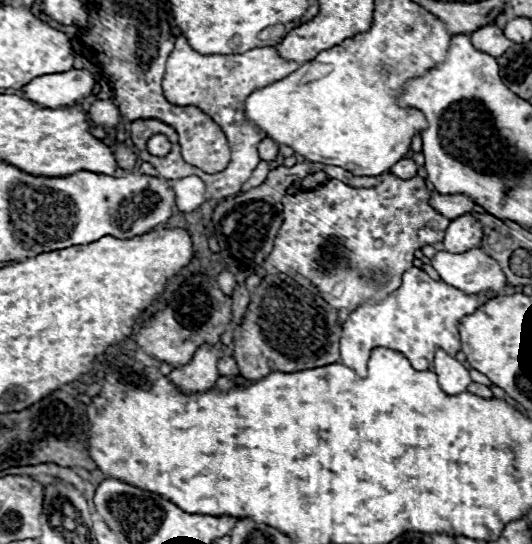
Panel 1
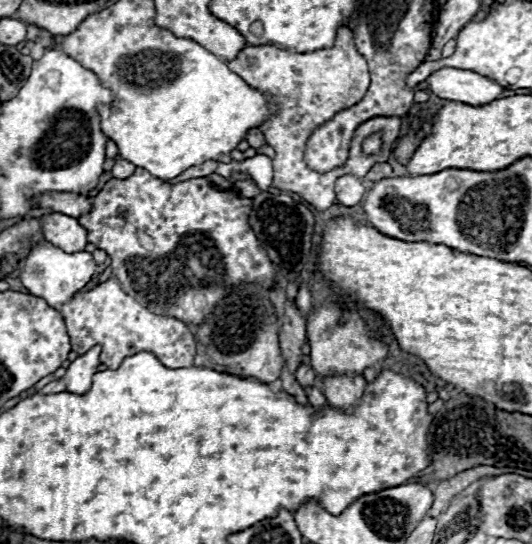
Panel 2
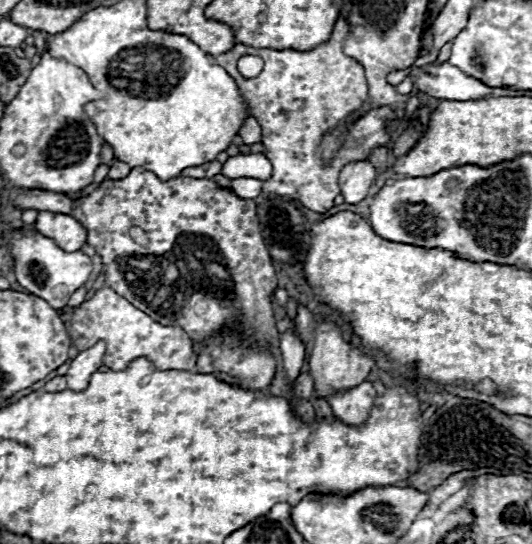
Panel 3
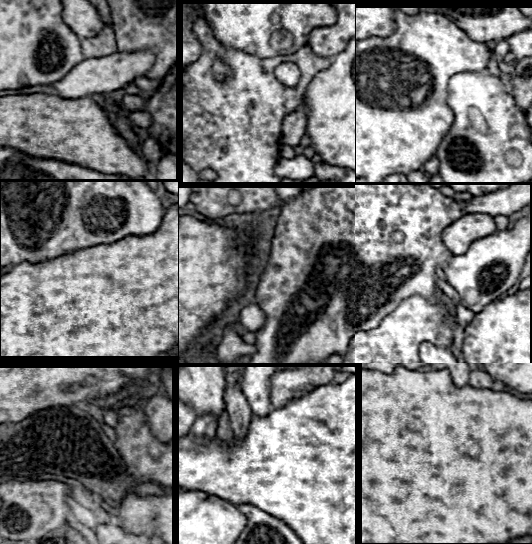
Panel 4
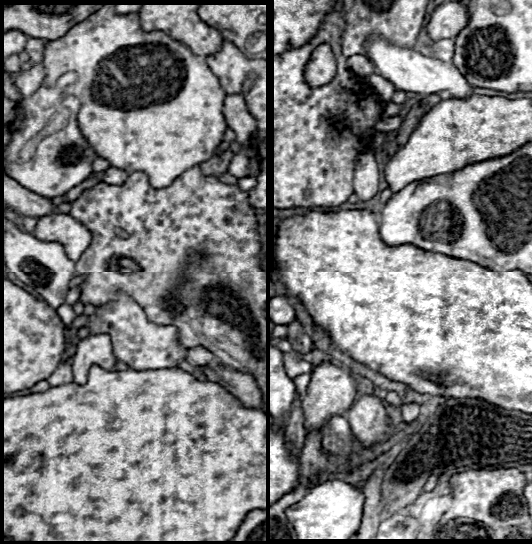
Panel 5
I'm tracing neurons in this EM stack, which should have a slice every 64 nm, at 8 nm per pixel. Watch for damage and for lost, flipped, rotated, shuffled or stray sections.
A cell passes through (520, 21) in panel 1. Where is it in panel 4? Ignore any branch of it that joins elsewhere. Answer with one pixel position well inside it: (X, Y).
(524, 44)

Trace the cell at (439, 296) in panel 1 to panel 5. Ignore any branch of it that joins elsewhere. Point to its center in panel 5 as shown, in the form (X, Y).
(144, 346)

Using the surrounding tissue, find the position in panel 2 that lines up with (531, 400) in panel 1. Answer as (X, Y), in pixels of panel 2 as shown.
(0, 400)

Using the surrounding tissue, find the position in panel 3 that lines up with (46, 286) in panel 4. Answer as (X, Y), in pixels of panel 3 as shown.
(486, 293)

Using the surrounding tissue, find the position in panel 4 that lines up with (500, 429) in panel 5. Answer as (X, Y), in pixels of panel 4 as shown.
(28, 440)

